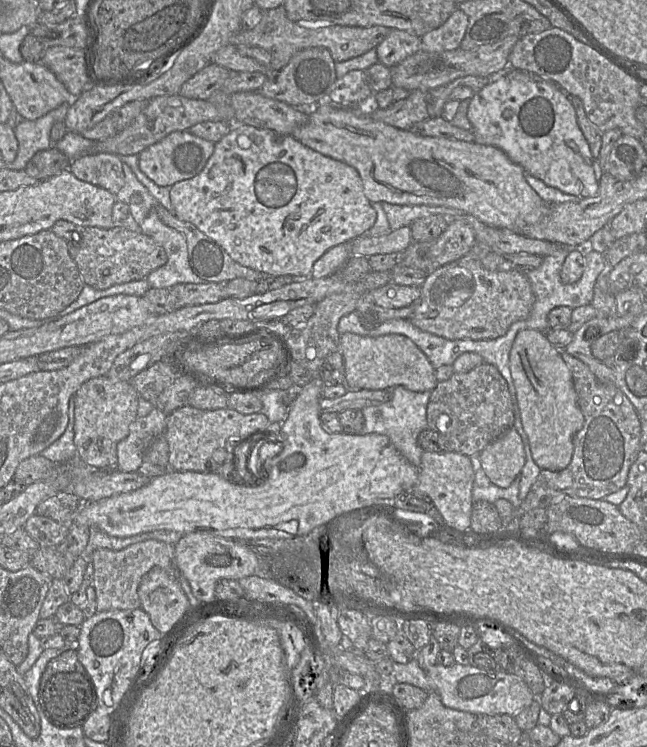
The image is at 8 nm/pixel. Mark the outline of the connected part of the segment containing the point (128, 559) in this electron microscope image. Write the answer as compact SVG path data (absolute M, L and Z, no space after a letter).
M155 539L137 542L122 550L97 549L91 561L98 612L141 608L138 587L142 577L153 567L160 567L174 577L173 546Z

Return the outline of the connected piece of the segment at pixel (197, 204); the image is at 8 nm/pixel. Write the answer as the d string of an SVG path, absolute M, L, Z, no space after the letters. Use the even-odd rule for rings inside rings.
M247 124L232 125L230 132L215 144L214 152L197 175L170 186L170 199L173 212L180 220L194 224L221 246L235 262L268 276L310 277L314 263L327 250L343 243L350 243L373 226L376 212L365 197L361 179L353 167L305 146L291 135L280 136L270 129L256 128Z

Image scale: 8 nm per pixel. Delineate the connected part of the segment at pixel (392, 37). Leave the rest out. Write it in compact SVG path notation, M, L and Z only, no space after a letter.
M392 29L376 46L378 63L393 67L421 49L421 37L404 30Z

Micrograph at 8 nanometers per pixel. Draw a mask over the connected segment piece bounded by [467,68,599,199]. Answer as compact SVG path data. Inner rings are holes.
M507 68L505 75L475 92L469 101L467 117L472 125L474 142L501 149L512 162L520 165L526 174L580 199L597 195L599 191L597 160L593 158L589 144L578 126L572 103L554 83L533 73ZM507 109L513 111L513 116L509 119L505 119L502 115Z

